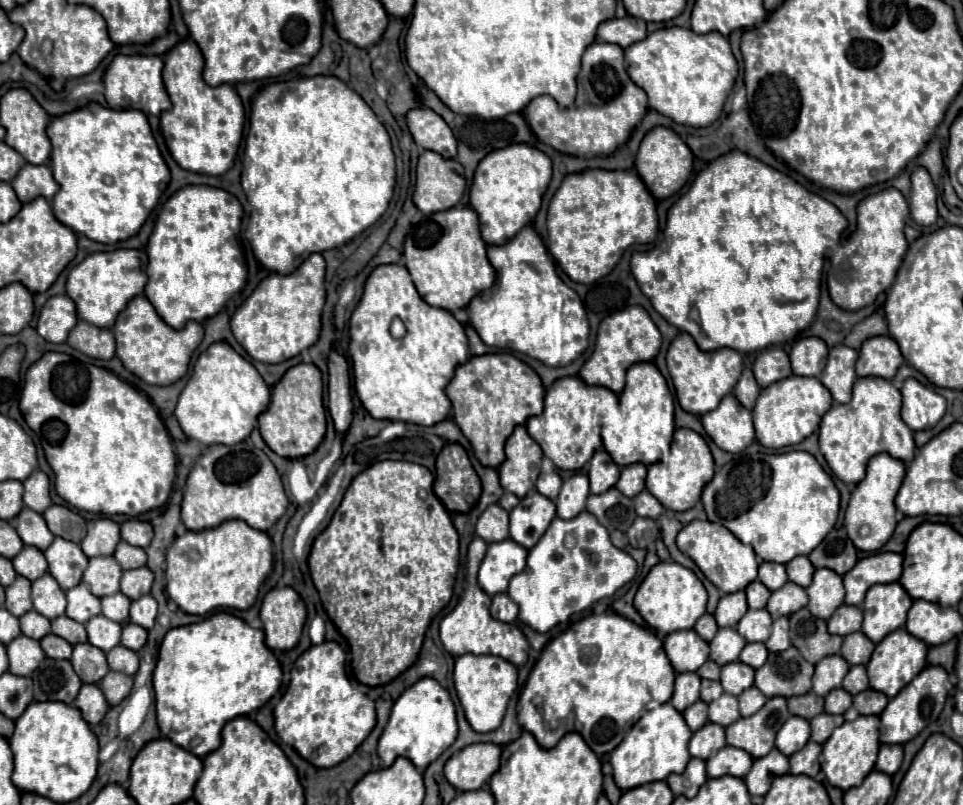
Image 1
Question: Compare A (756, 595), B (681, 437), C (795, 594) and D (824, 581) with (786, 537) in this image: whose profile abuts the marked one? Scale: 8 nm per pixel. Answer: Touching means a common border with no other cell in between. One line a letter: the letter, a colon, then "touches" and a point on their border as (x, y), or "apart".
A: apart
B: touches (706, 484)
C: apart
D: apart

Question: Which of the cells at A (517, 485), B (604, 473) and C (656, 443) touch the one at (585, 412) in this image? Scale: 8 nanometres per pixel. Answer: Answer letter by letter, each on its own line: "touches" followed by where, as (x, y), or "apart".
A: touches (534, 440)
B: touches (594, 453)
C: touches (606, 419)

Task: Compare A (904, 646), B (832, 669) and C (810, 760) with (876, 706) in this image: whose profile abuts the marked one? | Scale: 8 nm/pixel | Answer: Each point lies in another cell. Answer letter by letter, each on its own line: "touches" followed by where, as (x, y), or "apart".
A: touches (880, 691)
B: apart
C: apart

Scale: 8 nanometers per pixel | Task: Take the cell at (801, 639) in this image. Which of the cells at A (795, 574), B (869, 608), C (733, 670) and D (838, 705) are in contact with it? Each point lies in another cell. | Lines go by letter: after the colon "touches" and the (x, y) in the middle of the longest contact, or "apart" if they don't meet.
A: apart
B: apart
C: apart
D: apart

